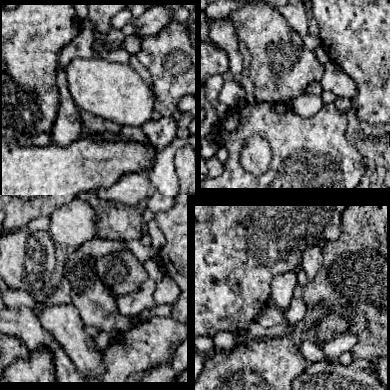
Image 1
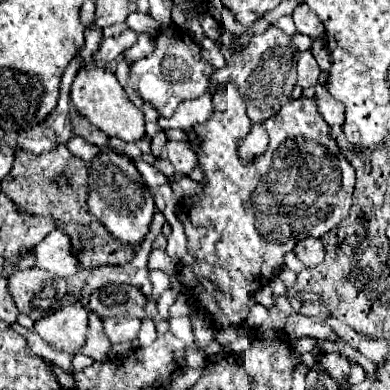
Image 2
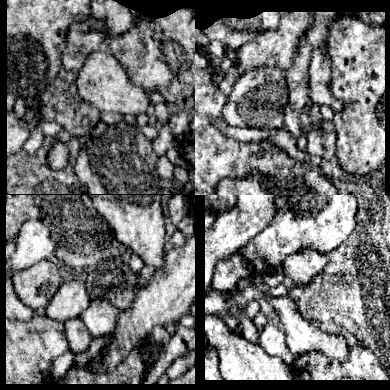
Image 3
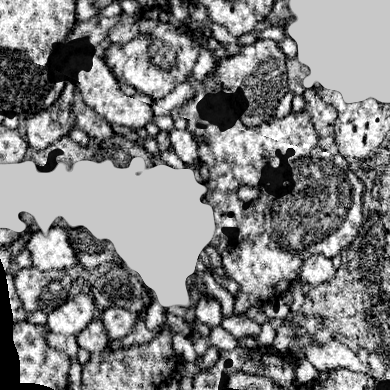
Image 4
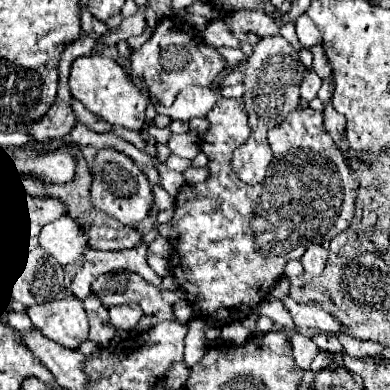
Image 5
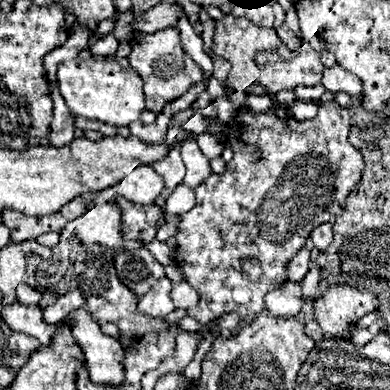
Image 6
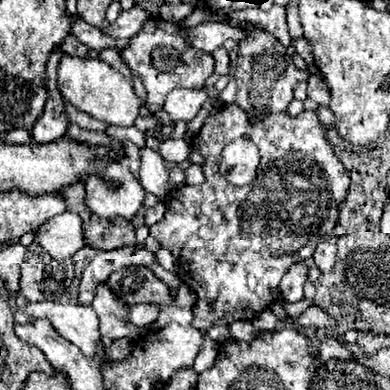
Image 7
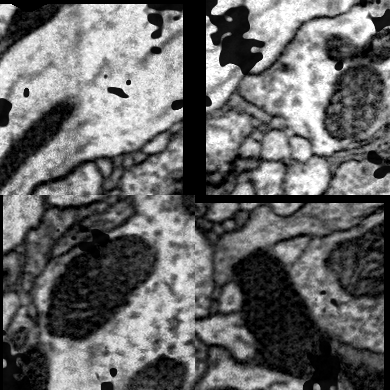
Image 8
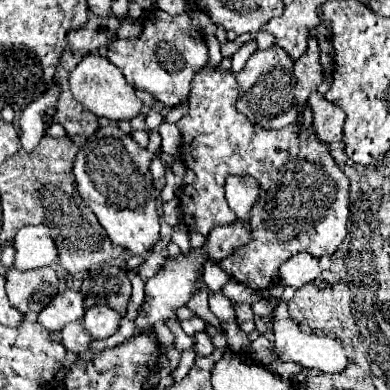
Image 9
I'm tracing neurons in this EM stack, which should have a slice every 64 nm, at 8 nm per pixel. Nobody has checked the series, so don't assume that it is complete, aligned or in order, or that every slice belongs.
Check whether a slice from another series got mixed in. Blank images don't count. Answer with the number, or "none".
8

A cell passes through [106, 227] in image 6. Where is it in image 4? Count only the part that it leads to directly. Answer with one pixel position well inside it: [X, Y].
[51, 249]

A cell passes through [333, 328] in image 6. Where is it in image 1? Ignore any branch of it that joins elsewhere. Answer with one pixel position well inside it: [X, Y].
[332, 325]

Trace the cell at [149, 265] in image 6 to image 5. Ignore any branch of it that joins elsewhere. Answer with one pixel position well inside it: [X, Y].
[115, 289]

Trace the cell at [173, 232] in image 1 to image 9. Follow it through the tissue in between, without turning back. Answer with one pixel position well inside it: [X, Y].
[305, 205]

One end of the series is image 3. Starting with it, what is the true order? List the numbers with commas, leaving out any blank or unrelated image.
3, 9, 4, 2, 5, 7, 1, 6

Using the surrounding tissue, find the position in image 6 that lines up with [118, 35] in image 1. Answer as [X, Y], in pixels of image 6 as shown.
[110, 38]

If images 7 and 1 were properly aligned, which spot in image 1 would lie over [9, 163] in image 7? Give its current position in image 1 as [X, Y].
[21, 167]

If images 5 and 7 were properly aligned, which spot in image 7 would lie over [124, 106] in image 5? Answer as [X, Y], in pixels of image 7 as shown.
[113, 106]

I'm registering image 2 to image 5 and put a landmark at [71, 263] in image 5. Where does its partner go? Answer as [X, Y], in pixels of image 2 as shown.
[73, 275]

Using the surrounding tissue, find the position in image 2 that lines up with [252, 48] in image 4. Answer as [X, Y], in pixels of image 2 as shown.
[260, 39]

